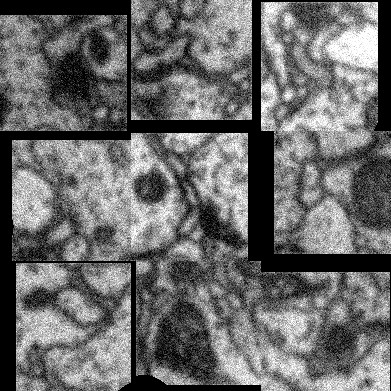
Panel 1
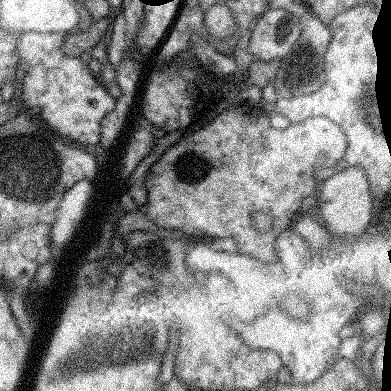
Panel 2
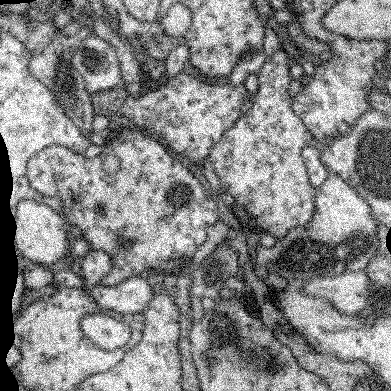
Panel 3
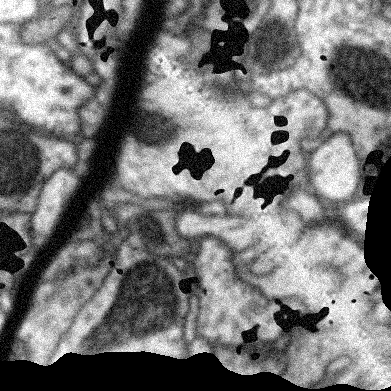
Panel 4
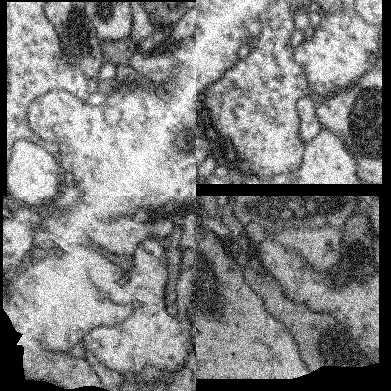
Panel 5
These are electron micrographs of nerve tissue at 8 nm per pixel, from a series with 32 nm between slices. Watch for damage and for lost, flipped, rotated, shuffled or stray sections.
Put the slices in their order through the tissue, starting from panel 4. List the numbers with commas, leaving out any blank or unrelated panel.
4, 2, 1, 5, 3

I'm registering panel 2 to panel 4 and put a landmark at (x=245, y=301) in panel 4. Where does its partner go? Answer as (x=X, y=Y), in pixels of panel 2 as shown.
(x=227, y=345)

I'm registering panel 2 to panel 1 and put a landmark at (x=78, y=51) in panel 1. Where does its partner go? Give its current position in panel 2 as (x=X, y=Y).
(x=300, y=37)

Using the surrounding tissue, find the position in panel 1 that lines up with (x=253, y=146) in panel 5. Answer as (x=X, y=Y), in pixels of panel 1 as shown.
(x=232, y=213)

